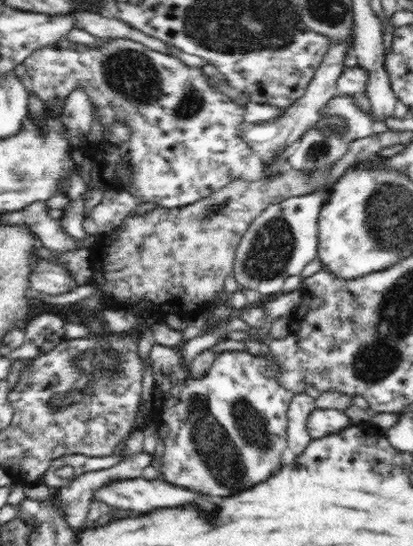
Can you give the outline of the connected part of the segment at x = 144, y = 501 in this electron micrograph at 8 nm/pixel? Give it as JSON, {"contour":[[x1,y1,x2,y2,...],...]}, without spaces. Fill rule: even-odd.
{"contour":[[142,477,120,479,120,481,112,481,108,485,102,485,96,491,94,501,104,502,113,509,127,509,128,511,140,512,140,514,156,511,156,509,177,508,185,505,198,506,198,509,210,513,212,509,216,509,220,499,214,496,202,496,194,490,174,486,161,477,156,480,146,480]]}

